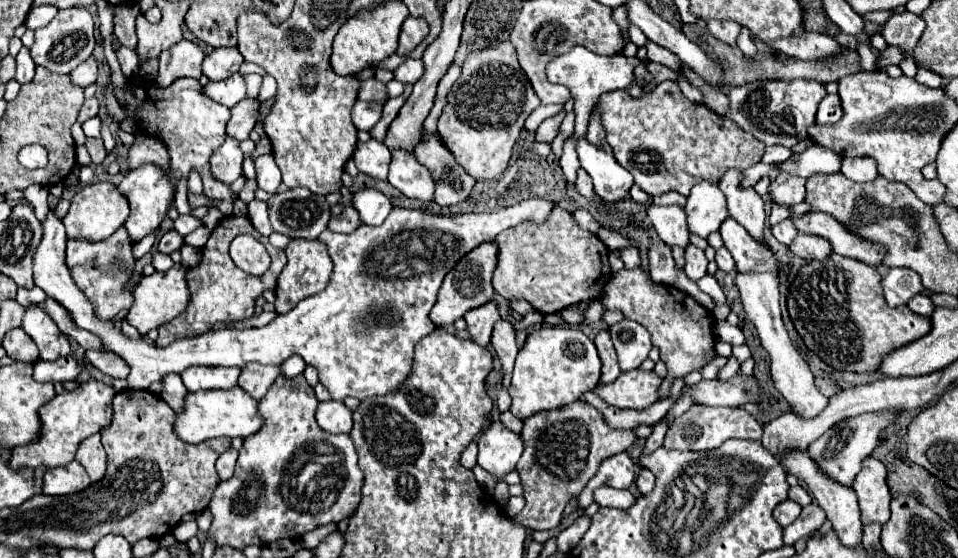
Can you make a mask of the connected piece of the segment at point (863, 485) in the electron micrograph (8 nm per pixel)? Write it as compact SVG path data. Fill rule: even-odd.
M864 459L862 471L856 475L852 489L858 495L862 525L884 525L890 519L892 495L886 487L886 467L878 459Z

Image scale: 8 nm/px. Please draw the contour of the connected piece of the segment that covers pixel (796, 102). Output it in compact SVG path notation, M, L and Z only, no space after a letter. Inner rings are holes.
M794 79L794 81L754 81L728 91L730 111L728 119L738 123L744 131L752 133L766 145L792 147L798 141L808 139L806 129L816 123L816 111L826 97L826 87L814 79ZM784 109L790 109L792 119L782 119Z

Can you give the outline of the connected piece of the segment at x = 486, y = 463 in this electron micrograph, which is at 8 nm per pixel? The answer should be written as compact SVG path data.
M492 423L478 439L478 465L498 479L494 495L498 499L508 499L508 483L504 477L516 469L522 455L520 435L506 429L502 423Z

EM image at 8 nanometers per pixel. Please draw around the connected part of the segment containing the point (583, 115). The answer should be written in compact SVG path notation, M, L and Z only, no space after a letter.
M574 47L570 53L564 53L560 57L556 57L554 61L550 61L550 65L546 65L546 75L548 81L552 83L562 83L570 89L572 97L574 97L574 113L576 113L576 131L572 135L572 139L576 141L576 137L584 137L586 129L588 129L588 119L590 119L590 111L596 105L598 97L606 91L614 91L614 89L626 89L630 85L634 85L634 75L632 71L638 65L648 65L648 59L638 59L638 57L626 57L622 53L612 55L612 57L598 57L594 53L590 53L588 49L582 47Z

